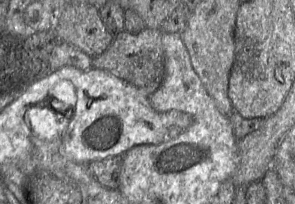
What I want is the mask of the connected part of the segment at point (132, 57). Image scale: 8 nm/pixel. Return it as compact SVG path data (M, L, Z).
M145 28L139 33L122 31L116 34L110 46L102 54L92 57L92 67L106 70L132 84L144 95L150 96L159 88L164 78L162 31Z

